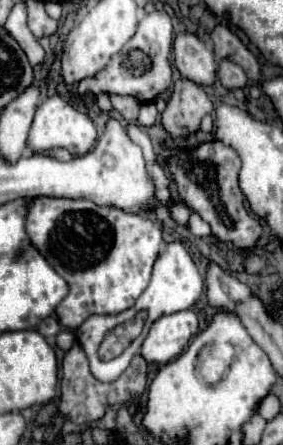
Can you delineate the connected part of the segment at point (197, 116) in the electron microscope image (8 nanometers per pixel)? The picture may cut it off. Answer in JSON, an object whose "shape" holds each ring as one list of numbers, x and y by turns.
{"shape":[[179,79,175,83,175,89,171,93,171,99,167,103,167,109,163,113,163,127,165,131,173,137,173,139,183,139,183,135,189,135,189,133,197,133,199,131,199,125,201,125,201,119,207,115,207,113,213,113,213,103,209,101,209,97,205,95,205,91,195,85,193,81,187,81,187,79]]}

